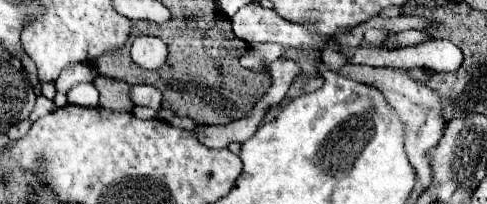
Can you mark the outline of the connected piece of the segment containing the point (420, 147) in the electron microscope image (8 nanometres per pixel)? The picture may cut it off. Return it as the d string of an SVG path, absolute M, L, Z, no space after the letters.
M343 65L335 73L345 75L349 79L353 79L353 81L361 81L361 83L365 83L369 87L381 89L383 97L397 111L399 119L405 121L405 135L407 135L405 137L405 151L407 151L407 157L409 157L411 165L417 171L417 177L419 177L421 185L427 187L429 181L431 181L431 167L429 167L429 161L427 161L427 151L439 143L439 137L443 135L443 127L445 127L443 117L441 117L441 99L439 99L439 95L433 89L425 87L423 83L413 81L407 75L407 71L403 71L403 69L383 69L383 67L367 67L367 65Z

